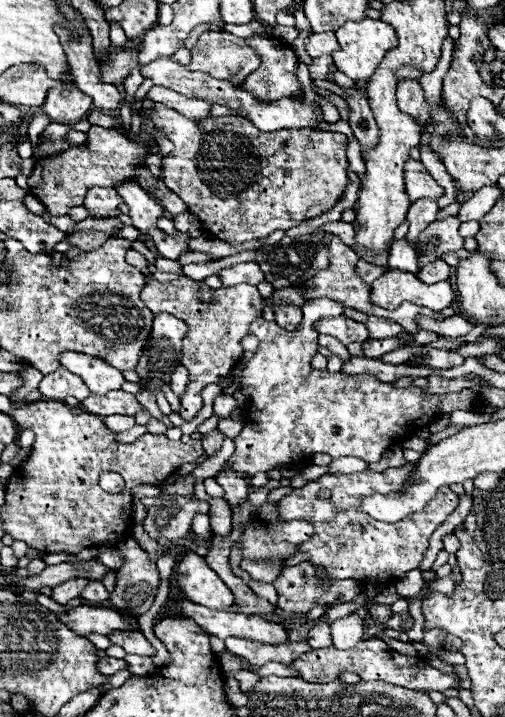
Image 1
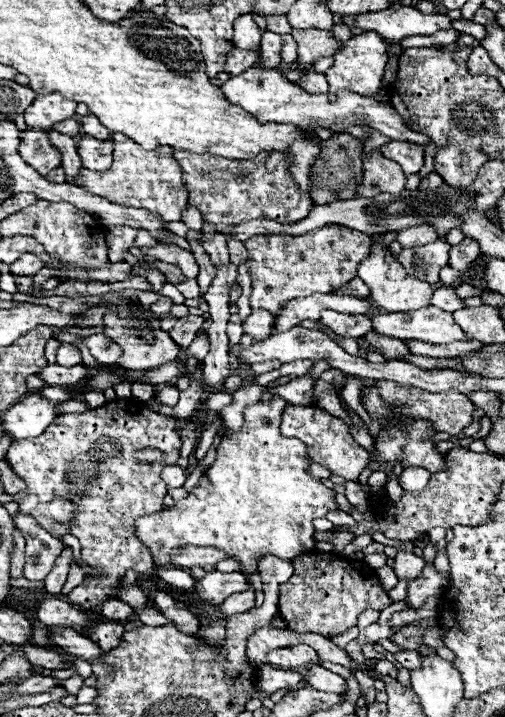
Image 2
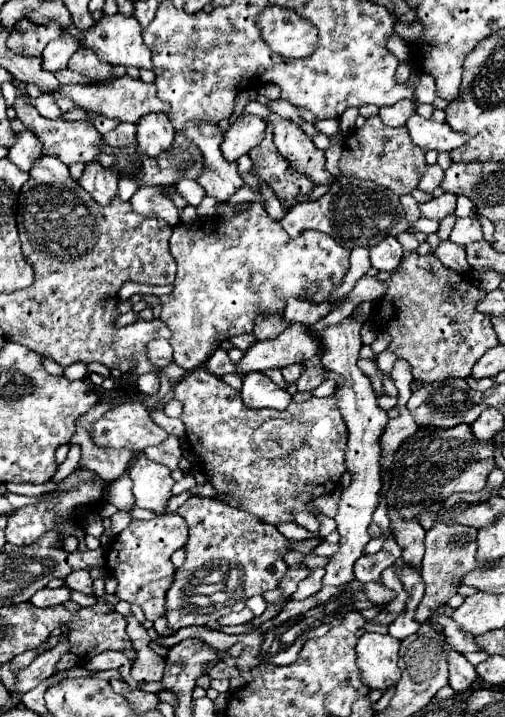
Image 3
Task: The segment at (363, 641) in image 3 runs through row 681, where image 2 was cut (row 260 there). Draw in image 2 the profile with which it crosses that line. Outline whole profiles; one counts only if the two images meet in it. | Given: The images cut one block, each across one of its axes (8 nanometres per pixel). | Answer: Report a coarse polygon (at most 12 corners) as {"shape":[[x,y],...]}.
{"shape":[[370,234],[358,278],[388,312],[426,308],[434,292]]}

